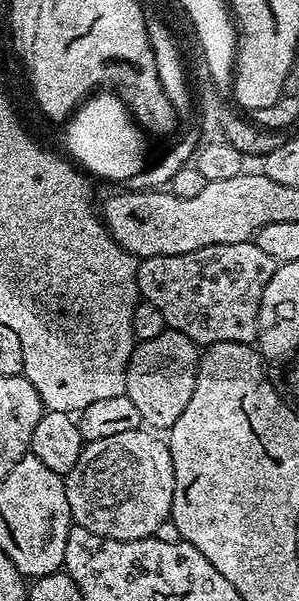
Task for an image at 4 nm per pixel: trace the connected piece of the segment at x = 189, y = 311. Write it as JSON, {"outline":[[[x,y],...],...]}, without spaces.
{"outline":[[[254,241],[206,245],[194,253],[159,255],[136,264],[140,299],[162,312],[165,328],[186,333],[197,345],[256,343],[262,293],[278,264]]]}

